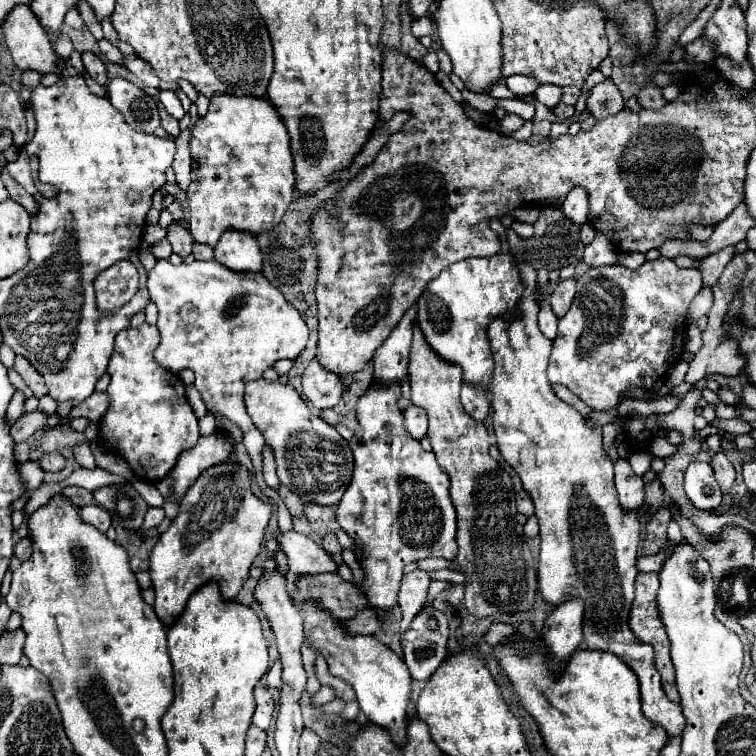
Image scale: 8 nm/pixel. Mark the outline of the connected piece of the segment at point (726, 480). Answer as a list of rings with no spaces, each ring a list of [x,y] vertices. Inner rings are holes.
[[[718,449],[716,455],[712,457],[710,465],[712,465],[712,469],[714,469],[714,475],[716,475],[720,487],[724,489],[724,493],[728,493],[730,487],[732,487],[732,483],[734,483],[734,479],[736,479],[736,473],[734,473],[732,461],[722,453],[722,449]]]

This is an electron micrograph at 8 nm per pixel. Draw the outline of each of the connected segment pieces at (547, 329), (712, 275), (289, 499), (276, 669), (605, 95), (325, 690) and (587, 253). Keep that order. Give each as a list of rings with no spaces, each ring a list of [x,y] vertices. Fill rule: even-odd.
[[[548,297],[540,303],[538,325],[540,325],[540,331],[542,331],[542,333],[546,333],[546,337],[548,337],[548,339],[556,339],[558,319],[556,319],[556,315],[552,315],[552,309],[550,309],[550,299],[548,299]]]
[[[724,247],[718,253],[708,255],[706,259],[695,259],[687,255],[678,255],[673,260],[680,268],[698,269],[702,273],[702,277],[704,277],[704,285],[712,287],[732,257],[734,257],[734,247]]]
[[[282,485],[280,491],[278,491],[278,495],[286,503],[286,507],[288,507],[288,511],[290,511],[292,517],[302,517],[304,515],[304,505],[302,505],[302,501],[300,501],[300,497],[296,493],[292,493],[288,487]]]
[[[280,659],[276,660],[269,669],[267,681],[272,688],[280,689],[282,686],[282,665]]]
[[[606,79],[604,83],[598,83],[588,97],[588,113],[596,119],[604,119],[608,115],[616,115],[624,109],[624,99],[618,91],[618,87]]]
[[[321,686],[313,697],[313,703],[316,706],[324,705],[335,699],[335,693],[332,688],[328,686]]]
[[[596,235],[594,241],[590,245],[586,245],[582,259],[588,267],[604,267],[604,265],[618,265],[620,263],[616,249],[608,241],[608,237],[602,237],[602,235]]]

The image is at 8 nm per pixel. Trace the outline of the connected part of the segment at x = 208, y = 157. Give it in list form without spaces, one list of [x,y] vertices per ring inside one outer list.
[[[236,95],[212,97],[206,117],[202,117],[192,131],[190,153],[192,183],[186,191],[186,199],[190,209],[188,229],[194,241],[214,247],[228,229],[256,235],[274,229],[280,223],[294,199],[294,163],[290,153],[290,135],[268,99]]]

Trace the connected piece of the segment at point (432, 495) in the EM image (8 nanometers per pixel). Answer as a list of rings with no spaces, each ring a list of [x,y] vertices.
[[[372,383],[356,405],[356,419],[360,423],[360,429],[348,441],[354,453],[354,475],[346,493],[338,503],[336,519],[356,545],[356,557],[364,569],[364,581],[360,591],[364,593],[370,607],[388,613],[398,605],[398,589],[404,575],[404,567],[408,563],[428,557],[452,559],[458,553],[458,545],[456,545],[456,511],[448,491],[450,477],[438,465],[434,453],[424,451],[420,441],[416,441],[404,429],[404,415],[398,405],[398,399],[402,397],[400,385],[388,385],[388,389],[380,387],[384,385]]]

